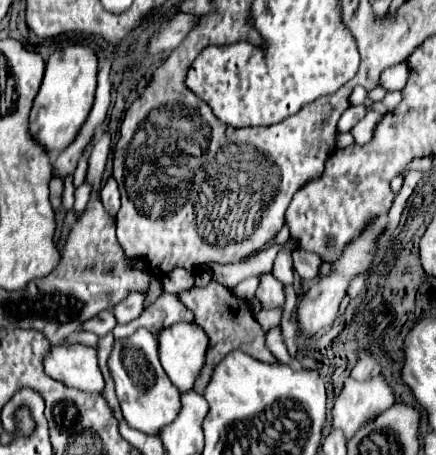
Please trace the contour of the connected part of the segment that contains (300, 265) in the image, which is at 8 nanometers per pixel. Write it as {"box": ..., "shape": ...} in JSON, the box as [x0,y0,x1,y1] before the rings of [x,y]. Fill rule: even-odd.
{"box":[292,249,320,279],"shape":[[[294,249],[292,253],[294,257],[294,271],[302,277],[302,279],[314,279],[318,275],[318,267],[320,267],[320,259],[312,253]]]}

